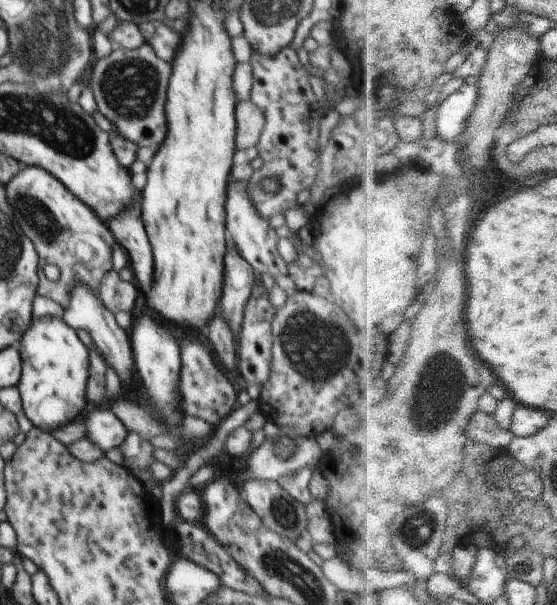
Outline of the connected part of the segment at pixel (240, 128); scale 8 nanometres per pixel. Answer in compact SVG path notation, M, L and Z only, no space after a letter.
M252 101L236 103L236 150L247 151L256 147L265 125L265 116L261 108Z

